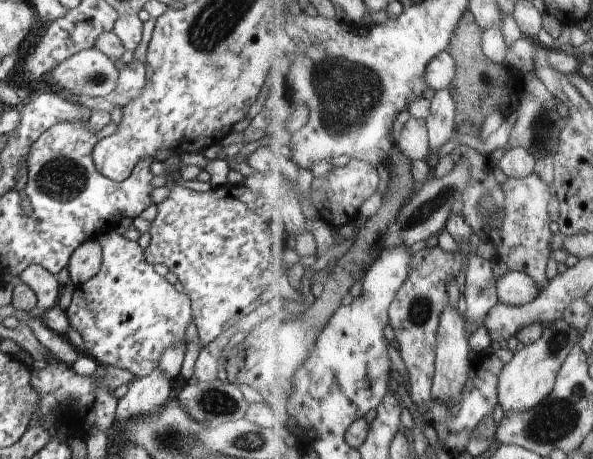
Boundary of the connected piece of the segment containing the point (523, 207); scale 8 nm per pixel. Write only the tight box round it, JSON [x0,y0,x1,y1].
[493,173,554,287]

